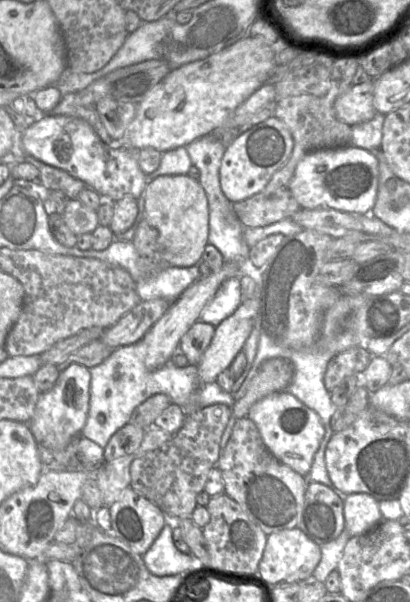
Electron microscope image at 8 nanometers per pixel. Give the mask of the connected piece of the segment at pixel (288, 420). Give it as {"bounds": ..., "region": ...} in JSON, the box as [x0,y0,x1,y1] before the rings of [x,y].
{"bounds":[247,393,325,477],"region":[[[275,393],[252,405],[247,417],[258,428],[268,450],[283,464],[307,477],[325,433],[318,414],[289,393]]]}

